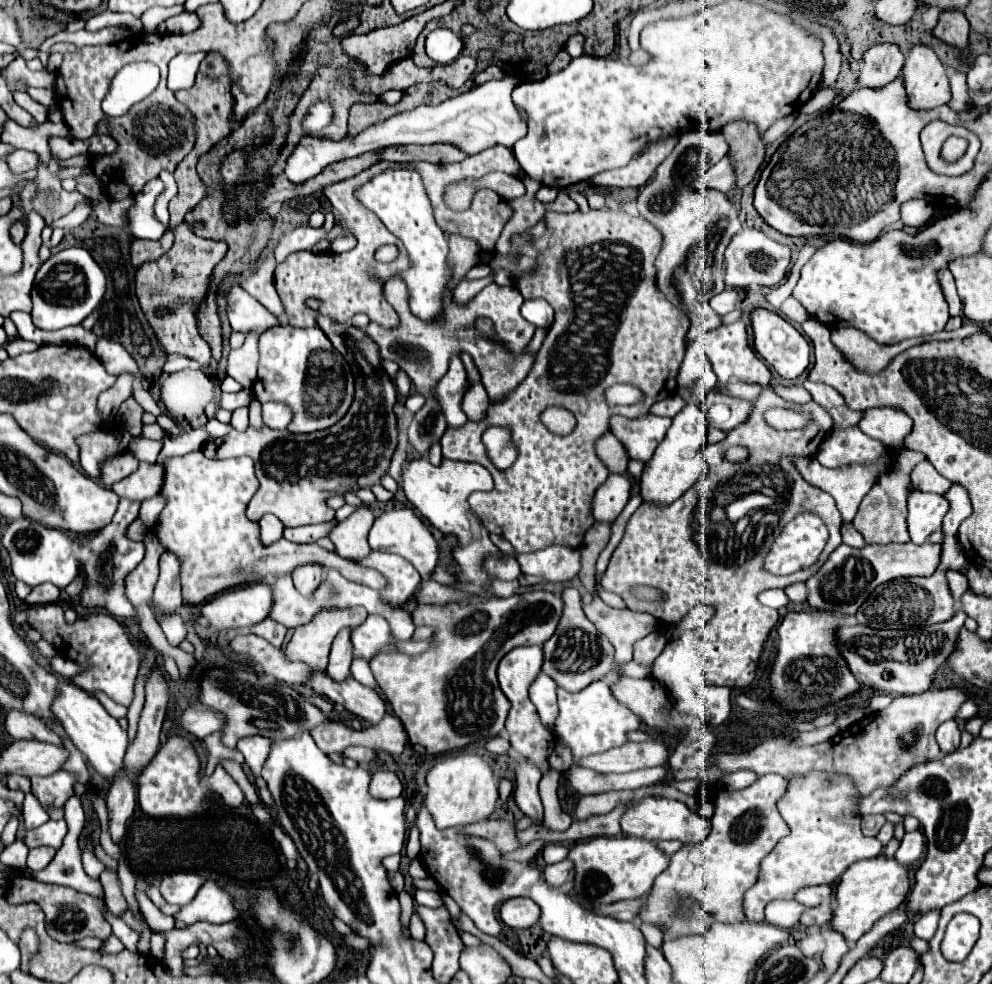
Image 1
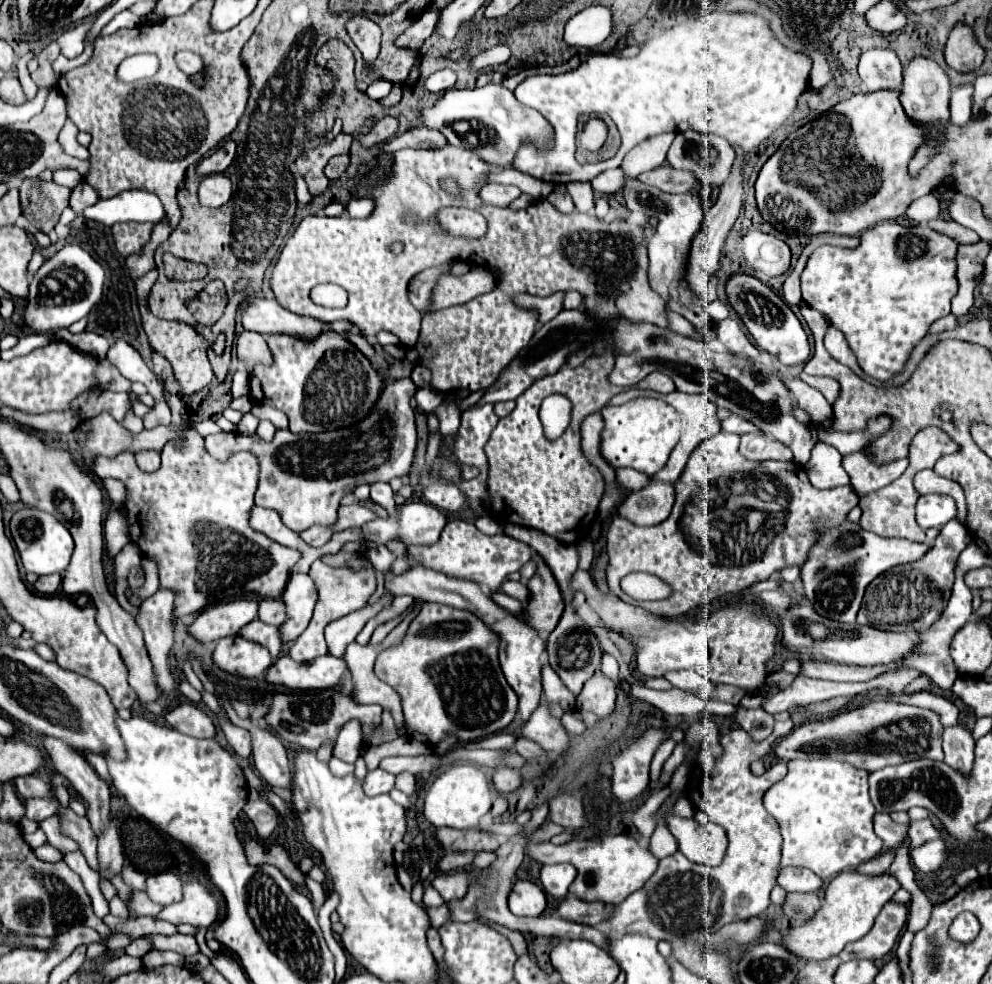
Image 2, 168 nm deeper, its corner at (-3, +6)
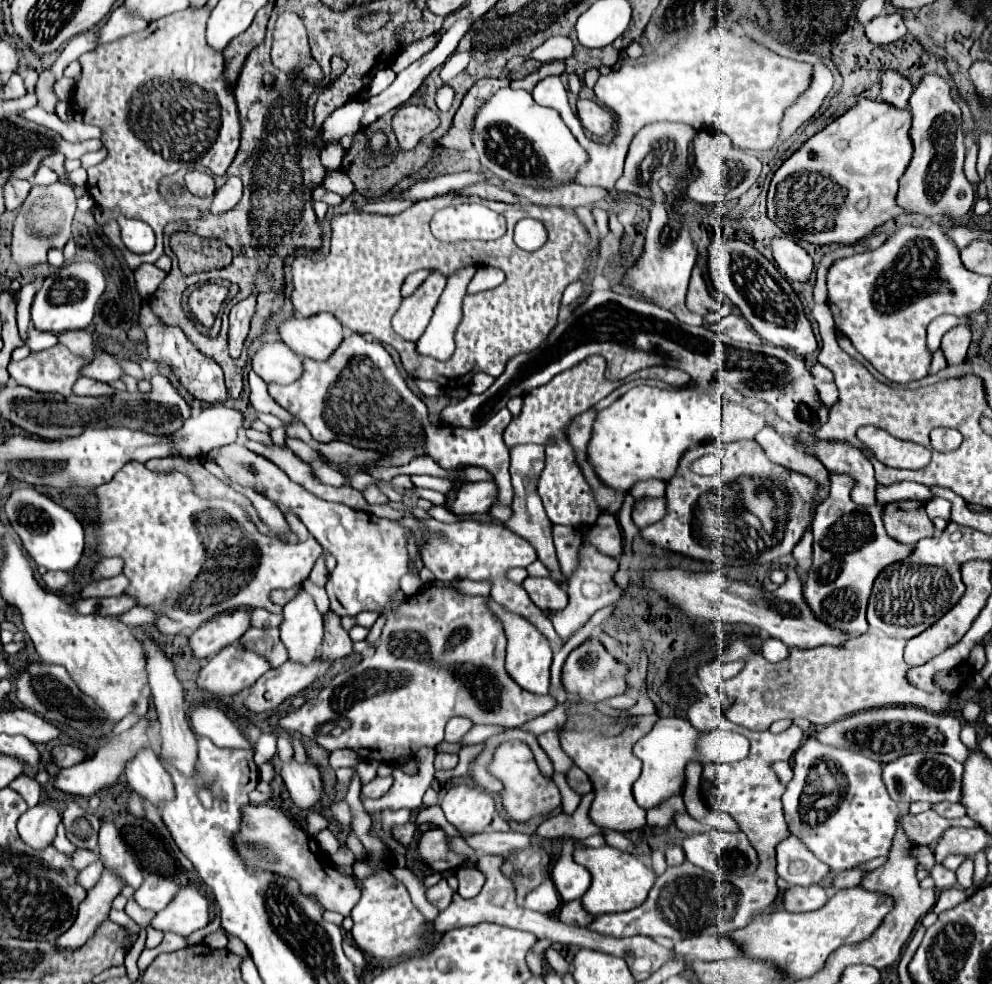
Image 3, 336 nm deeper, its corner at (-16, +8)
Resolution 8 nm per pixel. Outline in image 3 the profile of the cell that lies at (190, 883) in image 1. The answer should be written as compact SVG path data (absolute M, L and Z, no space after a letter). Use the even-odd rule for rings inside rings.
M148 875L142 887L134 893L134 899L144 909L162 911L176 897L178 891L180 891L180 885L176 885L174 881L160 875Z

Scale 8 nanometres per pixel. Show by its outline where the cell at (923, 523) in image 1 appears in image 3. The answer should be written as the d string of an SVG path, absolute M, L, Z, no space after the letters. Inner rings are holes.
M930 499L926 503L926 511L928 511L928 517L930 519L944 519L944 521L950 521L950 511L952 511L952 503L948 499Z

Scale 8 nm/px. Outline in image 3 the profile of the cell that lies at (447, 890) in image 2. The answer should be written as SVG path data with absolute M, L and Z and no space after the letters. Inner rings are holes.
M466 865L466 867L460 867L456 871L456 877L458 877L458 895L464 897L464 899L470 899L474 895L480 893L482 885L484 885L484 875L472 867L472 865Z

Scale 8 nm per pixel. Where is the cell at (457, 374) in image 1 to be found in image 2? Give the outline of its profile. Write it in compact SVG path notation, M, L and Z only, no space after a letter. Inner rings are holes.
M417 364L415 365L415 369L413 369L413 373L411 373L411 379L415 381L415 385L417 385L417 387L425 387L425 385L429 385L431 373L429 373L423 365Z

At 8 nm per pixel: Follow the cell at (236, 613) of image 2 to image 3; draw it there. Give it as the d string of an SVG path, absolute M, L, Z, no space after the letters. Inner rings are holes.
M248 609L224 611L212 617L190 635L190 647L194 657L206 659L218 653L222 647L238 641L248 631L248 627L250 627Z

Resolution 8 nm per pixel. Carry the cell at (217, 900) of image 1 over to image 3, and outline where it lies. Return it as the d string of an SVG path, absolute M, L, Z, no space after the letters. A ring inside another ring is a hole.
M188 885L178 891L176 899L172 899L172 903L168 903L166 909L156 913L150 925L164 933L172 931L178 935L190 935L192 931L202 929L208 923L210 923L208 895L202 889Z

